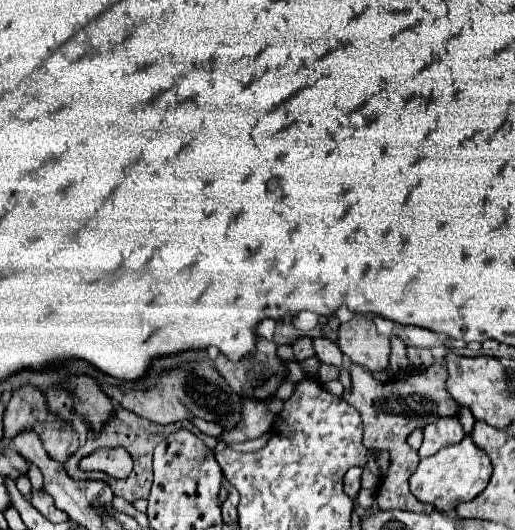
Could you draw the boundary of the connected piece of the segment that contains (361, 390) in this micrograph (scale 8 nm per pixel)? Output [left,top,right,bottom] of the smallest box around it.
[345,364,459,512]

